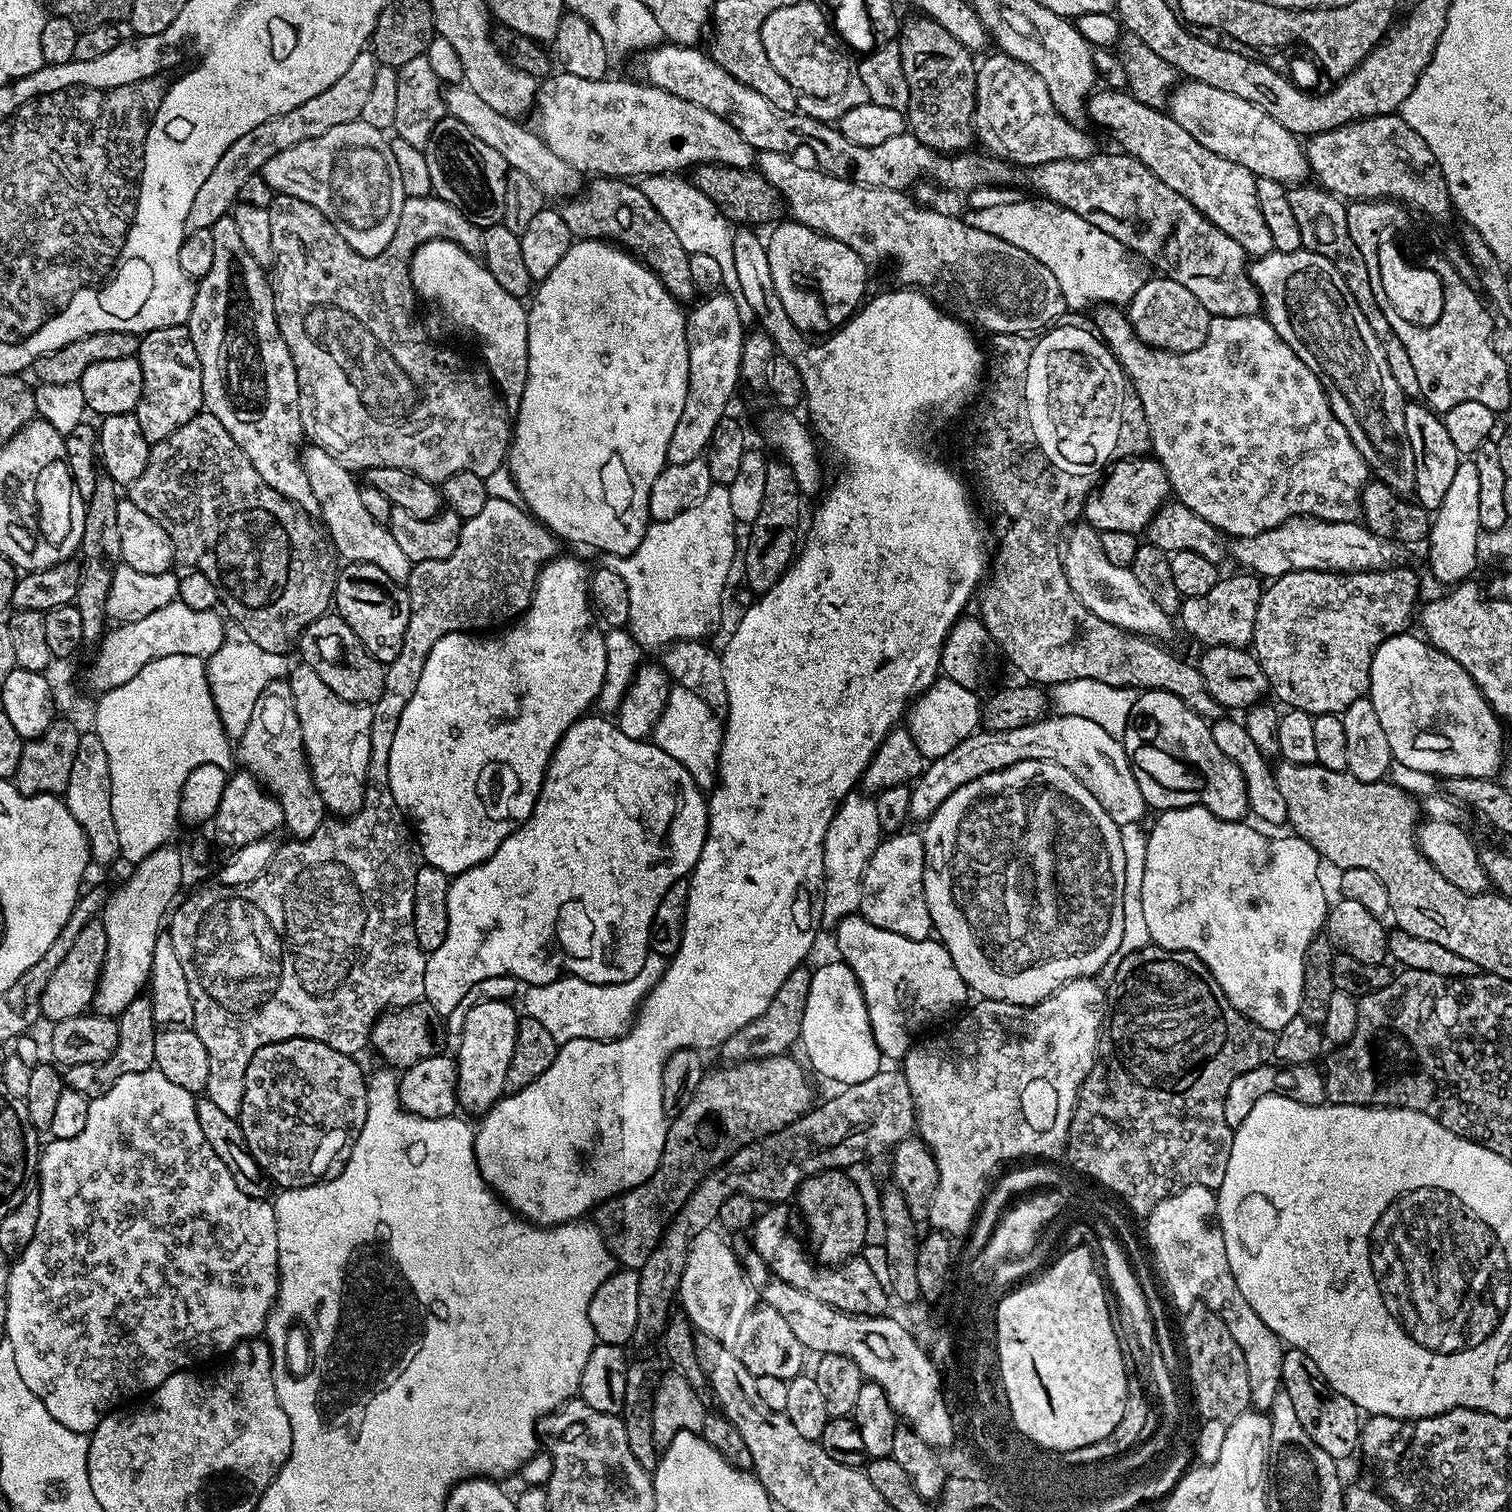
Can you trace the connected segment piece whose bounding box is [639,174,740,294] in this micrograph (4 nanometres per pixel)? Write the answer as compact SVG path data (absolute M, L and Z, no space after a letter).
M665 174L663 176L646 176L639 181L642 194L650 198L650 203L662 218L678 234L682 246L692 256L706 254L722 266L722 284L729 293L739 293L738 273L734 271L734 242L732 234L733 225L724 216L717 204L699 188L691 179L683 180L680 174Z

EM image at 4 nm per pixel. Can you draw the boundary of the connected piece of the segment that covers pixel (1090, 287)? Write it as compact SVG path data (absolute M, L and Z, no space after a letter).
M1017 198L1008 205L971 209L963 213L962 218L974 226L974 230L986 230L986 234L994 234L994 238L1002 238L1002 242L1026 250L1030 258L1038 258L1038 262L1054 274L1069 309L1127 305L1140 289L1142 275L1132 265L1133 257L1124 244L1118 242L1118 238L1110 238L1106 230L1090 226L1090 222L1074 214L1074 210L1052 200L1032 199L1036 200Z

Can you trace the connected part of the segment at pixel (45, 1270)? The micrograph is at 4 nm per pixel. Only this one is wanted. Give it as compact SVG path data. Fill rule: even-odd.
M149 1070L138 1074L122 1074L122 1078L118 1078L118 1082L114 1082L114 1086L110 1086L110 1090L106 1090L106 1094L88 1101L90 1114L86 1117L86 1126L82 1129L82 1134L65 1140L49 1139L43 1145L38 1165L38 1183L40 1185L38 1226L34 1229L34 1238L30 1238L30 1246L26 1246L24 1253L11 1261L8 1269L8 1305L6 1306L6 1322L2 1325L2 1332L8 1335L5 1336L6 1342L14 1350L14 1366L18 1366L18 1374L22 1374L22 1382L26 1382L26 1386L30 1386L30 1390L34 1390L34 1394L38 1394L42 1406L46 1406L46 1410L50 1410L52 1417L62 1426L66 1426L66 1430L90 1434L96 1429L98 1422L102 1422L104 1416L117 1406L123 1405L120 1404L123 1400L128 1400L131 1396L143 1397L145 1394L153 1392L159 1384L166 1382L166 1378L170 1378L176 1372L195 1369L200 1366L203 1360L212 1360L215 1356L227 1357L232 1349L237 1348L243 1340L257 1339L263 1333L270 1310L276 1301L280 1285L276 1209L269 1201L267 1204L267 1199L250 1198L246 1194L242 1194L242 1190L238 1190L238 1182L234 1182L230 1170L226 1170L226 1162L222 1162L222 1158L218 1158L218 1154L214 1154L214 1150L210 1150L210 1142L206 1142L206 1134L202 1134L202 1126L198 1123L196 1101L197 1097L193 1093L182 1090L182 1086L170 1082L170 1078L166 1078L166 1074L161 1072Z

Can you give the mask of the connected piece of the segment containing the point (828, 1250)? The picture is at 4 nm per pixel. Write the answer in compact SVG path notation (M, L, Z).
M844 1170L819 1172L806 1178L796 1189L794 1204L800 1207L804 1215L804 1224L812 1235L812 1244L816 1247L815 1259L824 1266L839 1266L853 1259L866 1241L866 1206L862 1194L852 1181L851 1175Z

